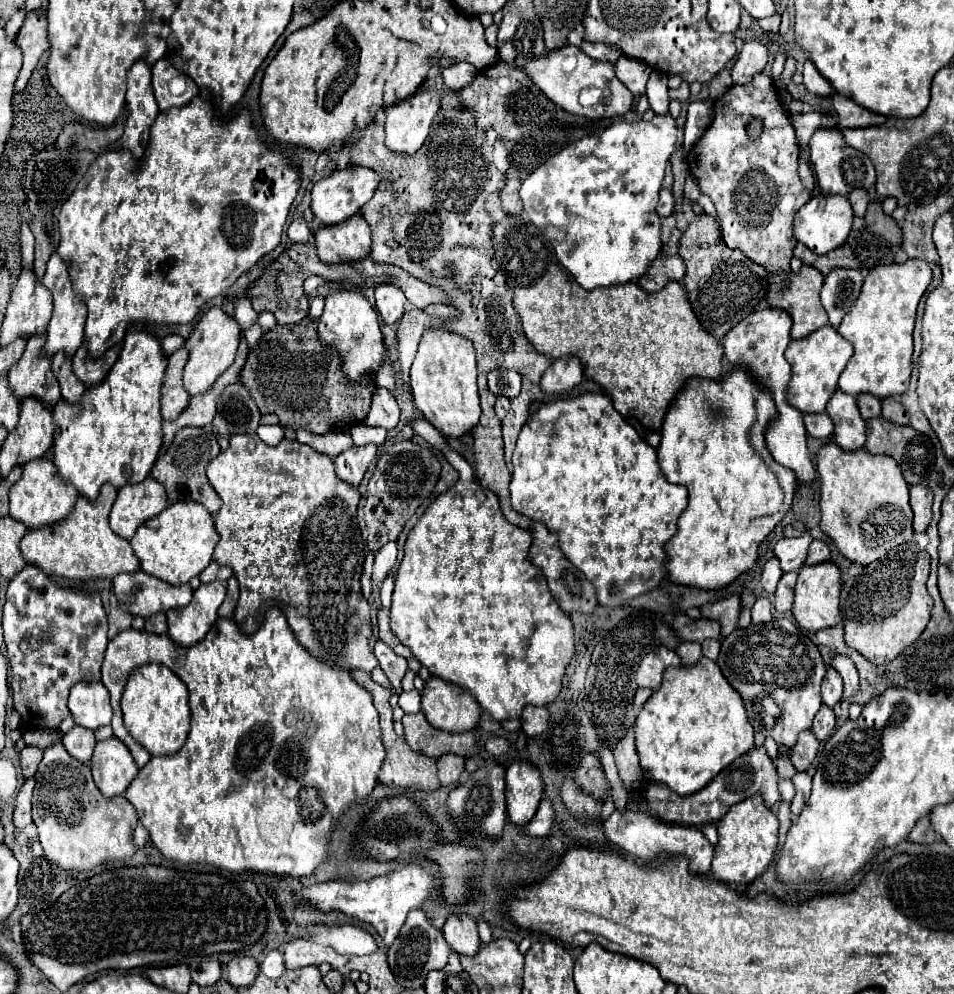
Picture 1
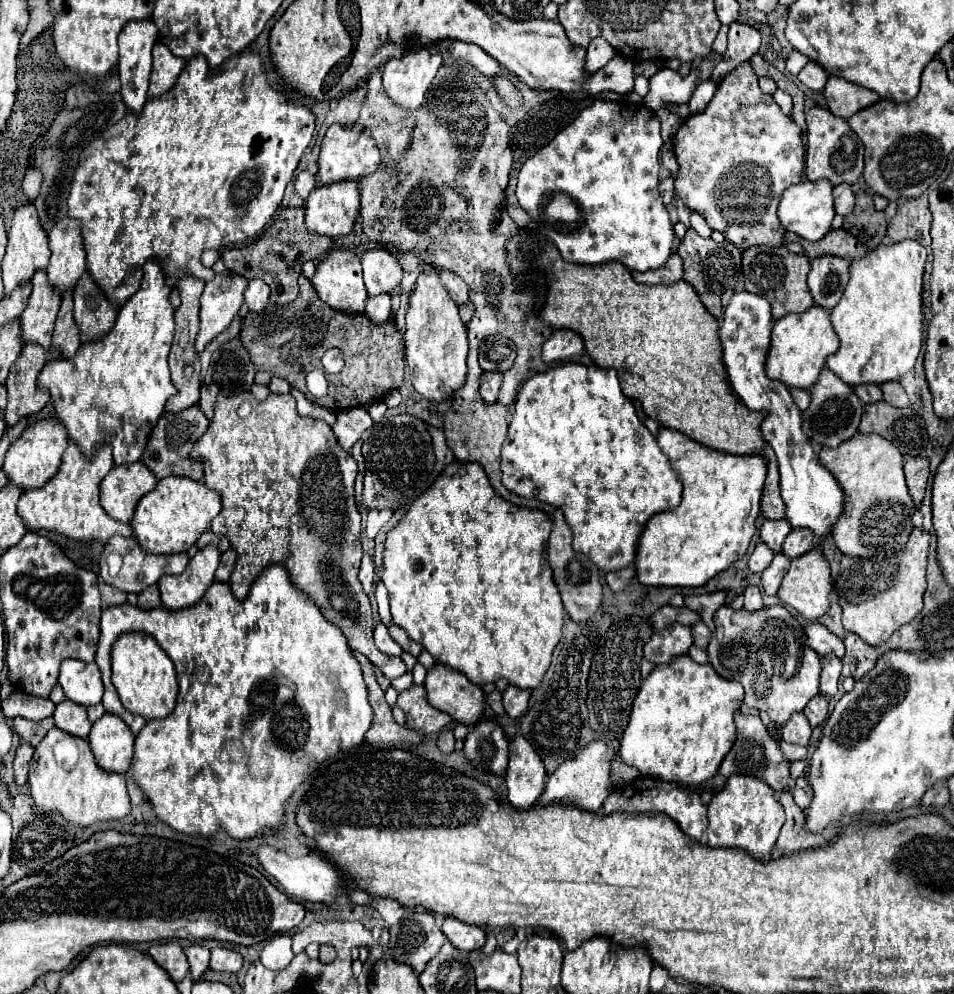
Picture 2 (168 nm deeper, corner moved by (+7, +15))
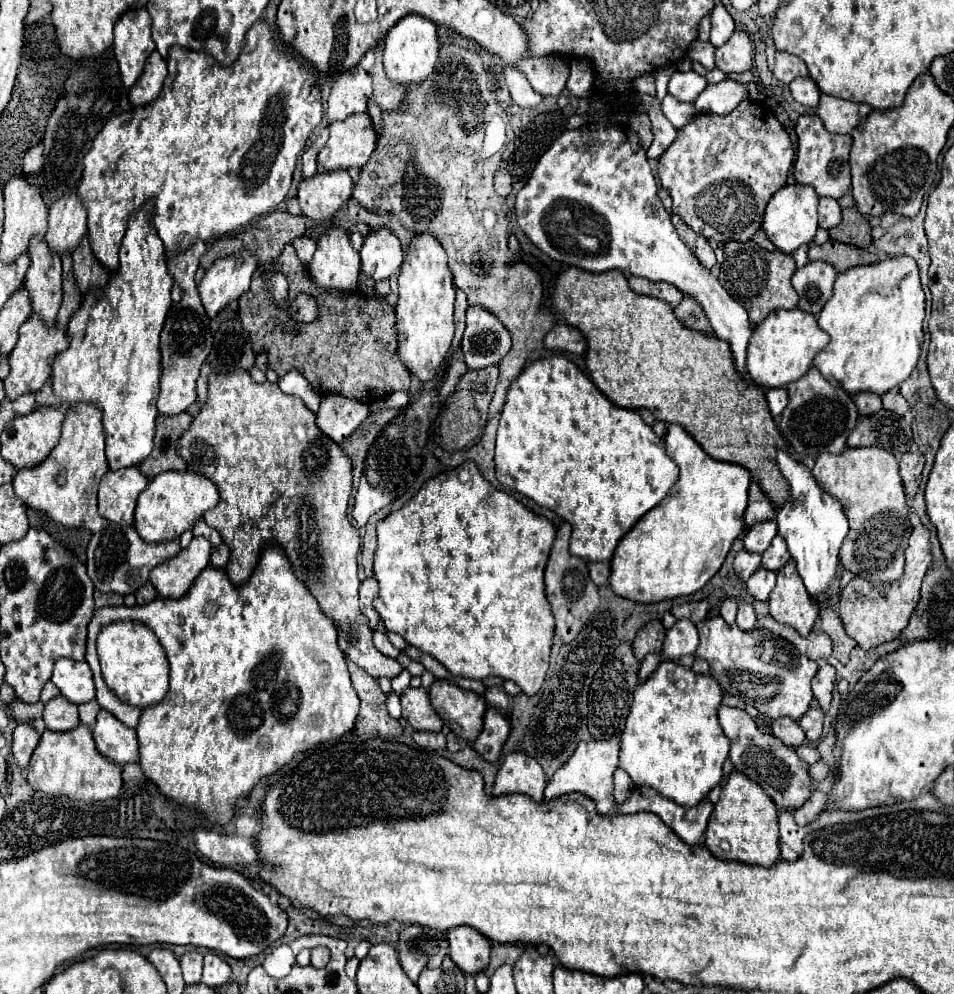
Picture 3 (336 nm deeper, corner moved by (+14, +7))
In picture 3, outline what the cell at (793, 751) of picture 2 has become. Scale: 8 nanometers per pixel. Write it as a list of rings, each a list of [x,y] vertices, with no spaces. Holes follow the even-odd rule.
[[[802,744],[802,746],[798,746],[796,750],[798,750],[800,758],[806,760],[808,764],[814,764],[814,762],[820,760],[820,752],[818,752],[814,746],[810,746],[810,744]]]

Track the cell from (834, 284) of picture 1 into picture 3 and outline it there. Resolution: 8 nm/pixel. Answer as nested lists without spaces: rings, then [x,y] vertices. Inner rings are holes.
[[[808,262],[806,266],[796,268],[792,286],[798,292],[798,308],[818,316],[826,300],[832,296],[834,280],[836,270],[828,262]]]

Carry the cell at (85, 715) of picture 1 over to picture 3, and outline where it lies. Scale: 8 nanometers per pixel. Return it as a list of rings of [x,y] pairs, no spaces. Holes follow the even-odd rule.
[[[70,658],[56,660],[52,670],[52,682],[74,704],[84,704],[94,700],[92,672],[86,662],[76,662]]]

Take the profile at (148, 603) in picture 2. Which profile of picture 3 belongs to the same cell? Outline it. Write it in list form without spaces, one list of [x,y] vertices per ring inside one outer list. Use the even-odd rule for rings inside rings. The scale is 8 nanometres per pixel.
[[[148,582],[148,584],[144,584],[142,588],[138,588],[138,592],[136,592],[136,604],[148,604],[148,602],[152,602],[156,596],[158,596],[158,594],[156,594],[156,588],[152,588],[152,584]]]

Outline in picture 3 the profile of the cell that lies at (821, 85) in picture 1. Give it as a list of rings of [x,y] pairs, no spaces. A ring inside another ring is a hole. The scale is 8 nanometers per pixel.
[[[794,78],[790,84],[790,94],[792,98],[808,108],[816,108],[820,102],[820,90],[816,88],[816,84],[810,78]]]

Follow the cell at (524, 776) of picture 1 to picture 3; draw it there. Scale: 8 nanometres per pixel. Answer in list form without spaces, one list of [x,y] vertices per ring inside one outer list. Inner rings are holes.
[[[510,752],[506,754],[494,782],[494,796],[502,794],[528,794],[536,802],[544,800],[544,788],[546,788],[546,774],[542,766],[522,752]]]

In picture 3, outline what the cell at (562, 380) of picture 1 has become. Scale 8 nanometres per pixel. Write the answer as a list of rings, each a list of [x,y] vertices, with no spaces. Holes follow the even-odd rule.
[[[558,322],[548,334],[546,334],[546,346],[550,350],[558,350],[558,352],[572,352],[572,354],[584,354],[586,352],[586,338],[584,334],[574,328],[568,326],[564,322]]]

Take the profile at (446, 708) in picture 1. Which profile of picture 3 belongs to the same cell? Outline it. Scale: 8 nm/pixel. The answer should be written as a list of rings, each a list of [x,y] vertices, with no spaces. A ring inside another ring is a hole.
[[[448,680],[430,686],[430,702],[444,724],[462,740],[472,742],[482,732],[486,700]]]

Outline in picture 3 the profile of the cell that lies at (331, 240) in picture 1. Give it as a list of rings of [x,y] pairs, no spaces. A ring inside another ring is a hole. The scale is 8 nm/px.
[[[346,170],[338,172],[316,172],[312,178],[306,178],[298,184],[298,202],[302,214],[312,224],[330,222],[338,208],[346,206],[352,196],[352,178]]]

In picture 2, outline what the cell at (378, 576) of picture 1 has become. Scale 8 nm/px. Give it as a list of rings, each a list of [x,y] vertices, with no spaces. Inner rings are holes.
[[[373,510],[367,514],[367,526],[365,526],[365,534],[369,540],[375,540],[377,532],[387,524],[387,520],[391,518],[391,510]]]

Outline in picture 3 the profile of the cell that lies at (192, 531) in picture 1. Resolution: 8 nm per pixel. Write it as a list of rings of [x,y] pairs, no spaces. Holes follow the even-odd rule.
[[[162,472],[154,476],[146,490],[138,496],[134,526],[138,534],[146,542],[164,542],[164,540],[178,540],[182,532],[192,528],[196,520],[204,516],[206,510],[216,506],[218,502],[218,488],[206,476],[186,472]]]

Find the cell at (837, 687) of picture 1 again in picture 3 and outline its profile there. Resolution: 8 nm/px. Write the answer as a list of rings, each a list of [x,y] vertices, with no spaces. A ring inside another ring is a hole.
[[[824,664],[818,674],[812,680],[812,690],[814,690],[814,698],[820,702],[820,708],[824,712],[830,710],[830,700],[832,700],[832,690],[834,690],[834,680],[836,680],[836,672],[830,664]]]

